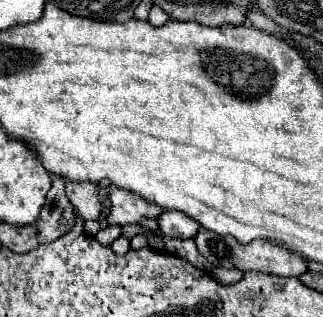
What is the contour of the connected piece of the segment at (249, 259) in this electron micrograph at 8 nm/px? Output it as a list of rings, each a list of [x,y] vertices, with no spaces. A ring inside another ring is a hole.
[[[199,230],[195,236],[195,244],[197,250],[215,266],[221,268],[239,268],[241,272],[247,270],[257,270],[257,272],[265,272],[265,274],[277,274],[277,276],[301,276],[303,272],[307,272],[307,260],[299,258],[297,254],[291,254],[267,240],[255,240],[251,244],[239,244],[235,242],[235,238],[231,236],[219,236],[215,232],[209,230]]]

